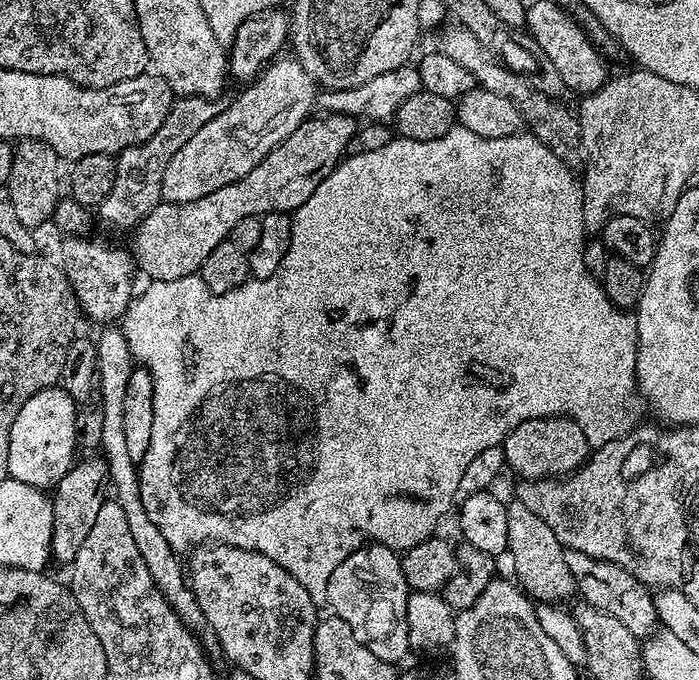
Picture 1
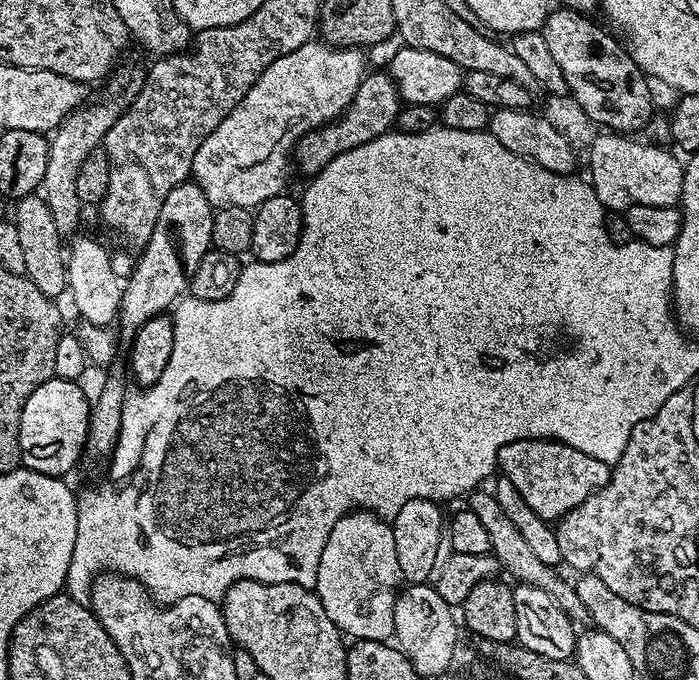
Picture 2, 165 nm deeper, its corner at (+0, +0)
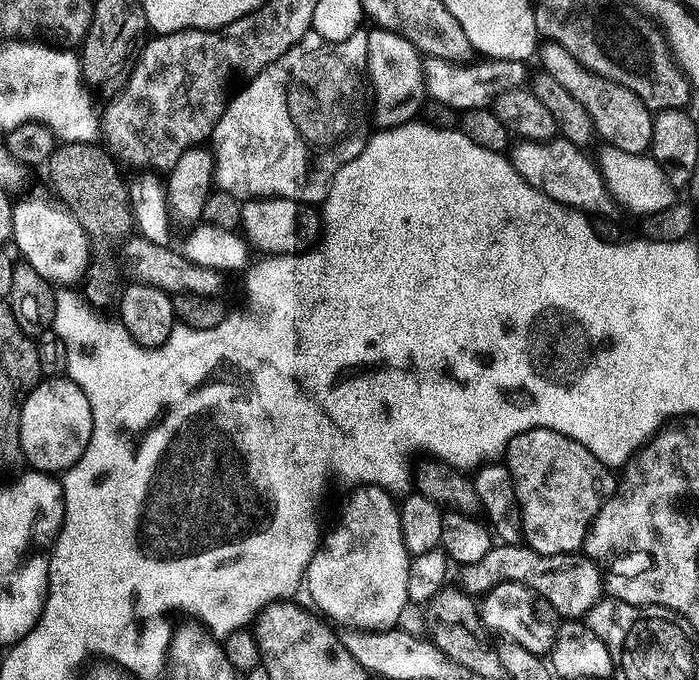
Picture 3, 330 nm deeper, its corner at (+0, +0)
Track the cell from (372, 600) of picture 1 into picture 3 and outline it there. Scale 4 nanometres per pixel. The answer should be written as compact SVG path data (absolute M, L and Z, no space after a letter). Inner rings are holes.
M361 484L351 489L348 501L340 512L340 525L323 537L306 573L306 592L316 603L320 612L325 612L340 626L383 630L393 627L396 620L409 607L407 596L407 570L410 555L402 538L400 509L393 493L379 488L376 484Z

